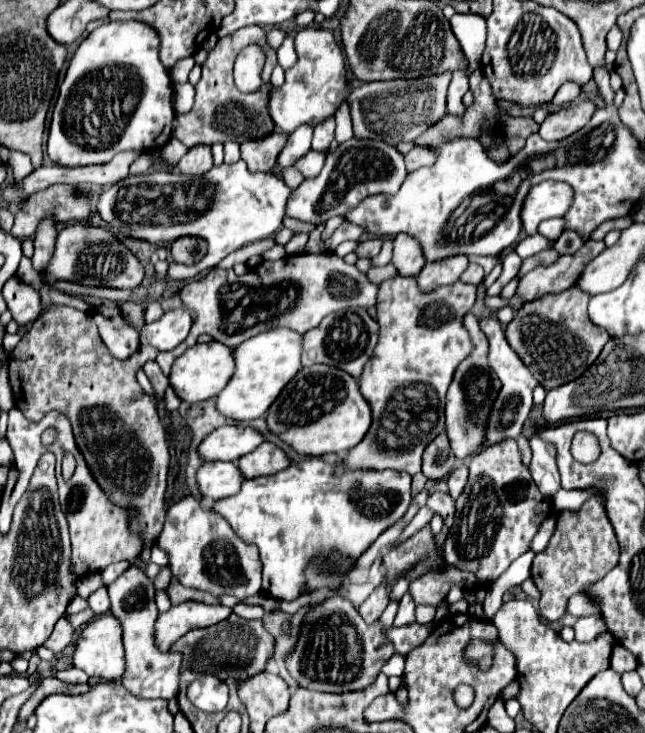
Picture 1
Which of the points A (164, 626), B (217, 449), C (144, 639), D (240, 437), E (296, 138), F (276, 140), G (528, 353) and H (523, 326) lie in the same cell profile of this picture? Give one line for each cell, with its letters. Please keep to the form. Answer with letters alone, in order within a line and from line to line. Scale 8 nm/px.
A
B D
C
E
F
G H

